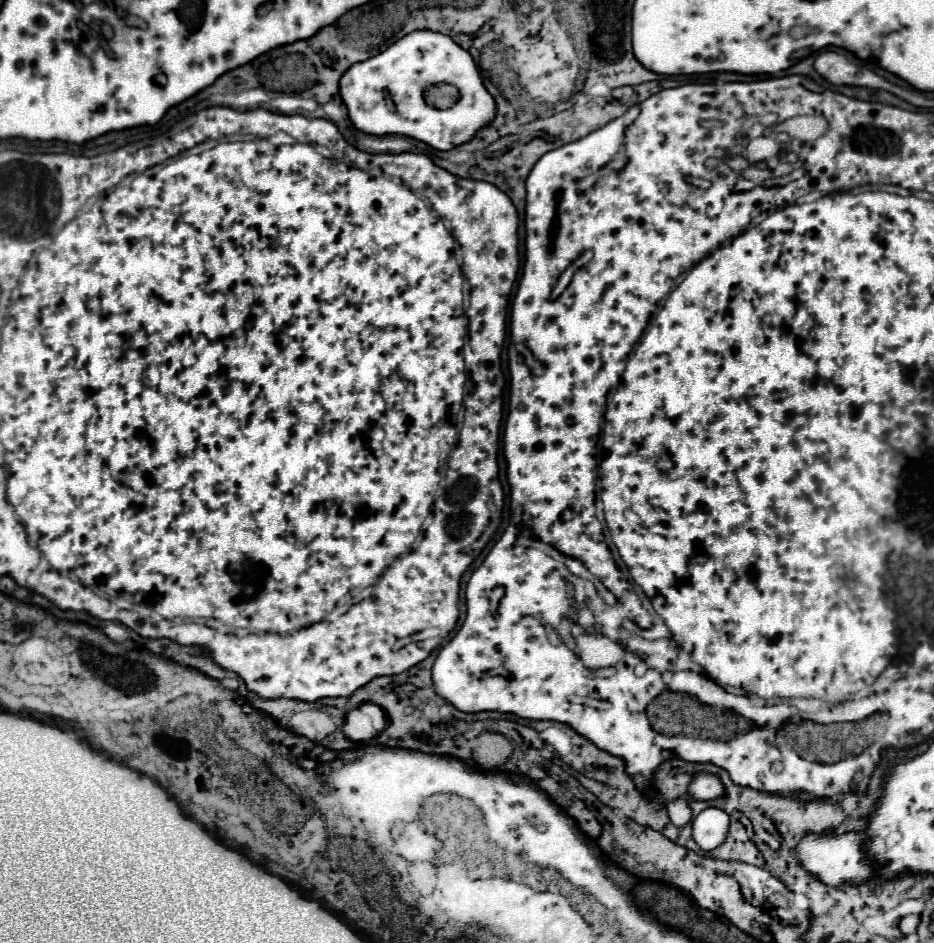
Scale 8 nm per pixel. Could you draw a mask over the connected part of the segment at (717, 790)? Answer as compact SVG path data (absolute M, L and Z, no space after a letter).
M698 773L698 775L692 779L688 793L690 793L692 799L708 801L708 799L720 797L720 795L724 793L724 787L722 787L722 783L720 783L718 777L706 775L706 773Z

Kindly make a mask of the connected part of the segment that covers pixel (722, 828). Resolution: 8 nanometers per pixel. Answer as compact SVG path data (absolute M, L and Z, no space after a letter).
M708 807L692 821L692 835L704 851L712 851L724 843L728 827L728 813L716 807Z

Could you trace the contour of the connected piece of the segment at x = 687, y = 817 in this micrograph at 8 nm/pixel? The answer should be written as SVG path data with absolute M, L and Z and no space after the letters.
M676 799L676 803L668 803L668 817L676 827L686 827L692 821L692 809L688 799Z

